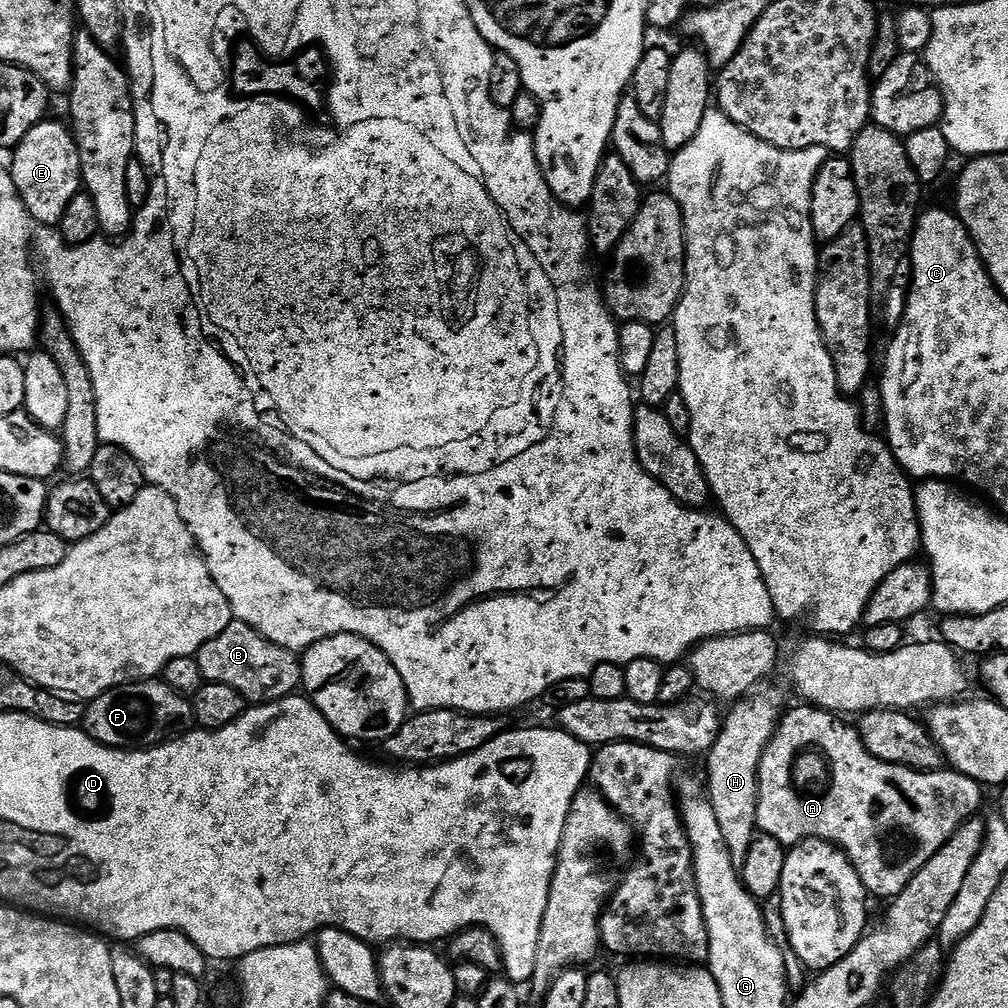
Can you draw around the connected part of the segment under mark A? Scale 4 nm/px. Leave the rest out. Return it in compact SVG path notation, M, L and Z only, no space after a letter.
M815 706L800 707L804 708L789 707L785 711L780 723L776 726L776 733L772 735L771 742L768 743L762 754L760 777L758 778L756 827L759 831L770 834L770 838L778 838L778 842L782 842L786 846L800 844L804 840L825 840L836 845L848 856L854 870L862 878L865 893L871 894L873 897L876 895L895 898L898 894L902 894L902 890L908 885L910 878L914 878L914 874L918 874L918 870L922 870L922 866L926 866L926 862L930 862L930 858L934 858L934 854L938 854L938 850L942 850L942 846L946 846L946 842L958 828L979 813L976 811L980 808L981 785L953 770L917 772L916 769L905 768L902 764L882 762L868 753L859 731L853 725L851 728L850 725L843 724L840 721L843 719L837 713Z

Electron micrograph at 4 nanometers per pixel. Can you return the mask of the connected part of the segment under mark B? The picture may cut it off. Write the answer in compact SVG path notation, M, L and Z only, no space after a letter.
M233 619L230 626L226 626L226 630L222 630L222 634L218 634L218 638L210 638L210 642L203 644L195 655L196 661L198 662L198 670L202 670L205 681L209 684L221 684L222 686L234 686L234 690L238 690L238 694L242 694L245 701L251 702L253 705L257 704L269 704L275 700L281 700L287 696L293 695L301 687L302 684L302 660L297 653L291 652L288 648L278 646L274 642L270 642L262 634L258 634L248 624L243 624L241 620Z

